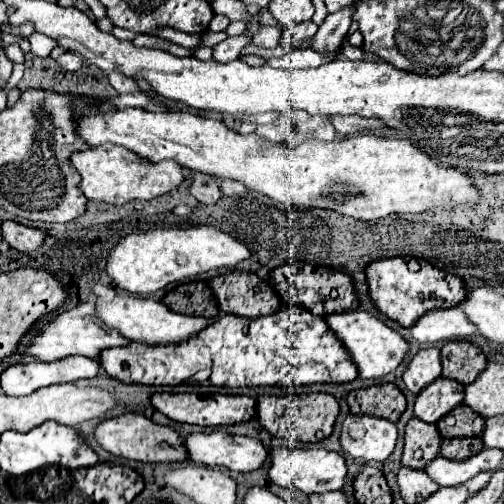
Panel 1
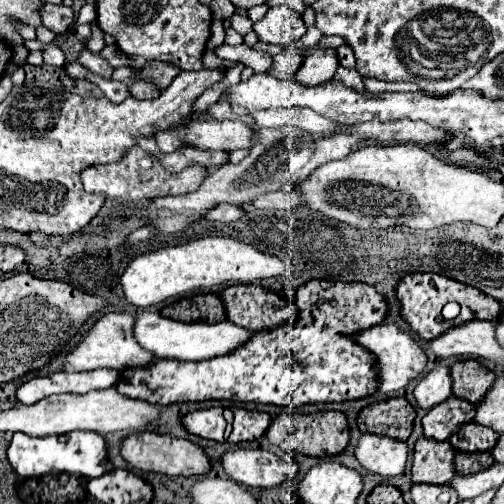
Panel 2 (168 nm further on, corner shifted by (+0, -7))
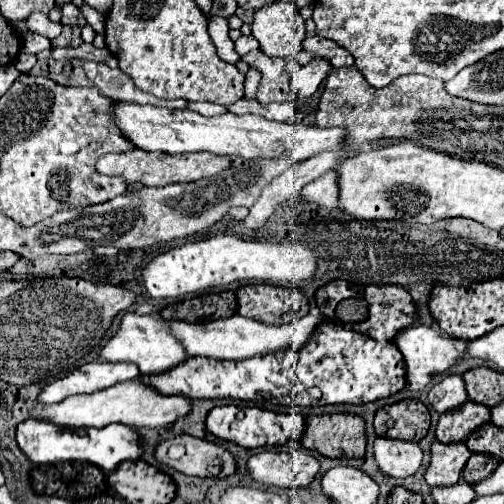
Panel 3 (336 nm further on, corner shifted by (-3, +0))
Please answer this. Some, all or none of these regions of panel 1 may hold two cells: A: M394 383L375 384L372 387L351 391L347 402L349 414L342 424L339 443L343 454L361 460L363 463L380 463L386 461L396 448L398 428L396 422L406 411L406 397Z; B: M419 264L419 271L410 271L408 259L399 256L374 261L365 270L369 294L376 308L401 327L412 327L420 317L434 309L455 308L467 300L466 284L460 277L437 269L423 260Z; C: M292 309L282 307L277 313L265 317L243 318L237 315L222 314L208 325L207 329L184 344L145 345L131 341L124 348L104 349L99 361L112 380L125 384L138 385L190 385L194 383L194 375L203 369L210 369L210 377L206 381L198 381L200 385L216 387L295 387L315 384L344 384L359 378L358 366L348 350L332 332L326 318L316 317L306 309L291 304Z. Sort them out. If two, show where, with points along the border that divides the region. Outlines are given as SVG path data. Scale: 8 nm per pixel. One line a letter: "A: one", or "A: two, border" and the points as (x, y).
A: two, border (349, 414), (379, 416), (395, 424)
B: one
C: one

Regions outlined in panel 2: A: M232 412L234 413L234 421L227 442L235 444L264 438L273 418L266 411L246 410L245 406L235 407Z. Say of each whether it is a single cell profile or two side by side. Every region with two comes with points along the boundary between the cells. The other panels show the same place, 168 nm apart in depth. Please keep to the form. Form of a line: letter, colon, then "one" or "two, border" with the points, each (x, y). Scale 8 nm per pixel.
A: one

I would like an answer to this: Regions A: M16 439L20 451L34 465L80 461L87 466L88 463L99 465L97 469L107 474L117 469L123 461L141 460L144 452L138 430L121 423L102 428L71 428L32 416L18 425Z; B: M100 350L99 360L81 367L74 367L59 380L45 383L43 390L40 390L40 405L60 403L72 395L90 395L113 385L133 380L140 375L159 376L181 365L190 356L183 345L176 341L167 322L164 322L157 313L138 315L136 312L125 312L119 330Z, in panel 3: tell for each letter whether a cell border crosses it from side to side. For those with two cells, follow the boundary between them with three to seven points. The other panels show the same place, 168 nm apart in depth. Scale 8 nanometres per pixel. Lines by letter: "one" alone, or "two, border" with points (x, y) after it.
A: one
B: two, border (99, 359), (133, 363), (140, 374)

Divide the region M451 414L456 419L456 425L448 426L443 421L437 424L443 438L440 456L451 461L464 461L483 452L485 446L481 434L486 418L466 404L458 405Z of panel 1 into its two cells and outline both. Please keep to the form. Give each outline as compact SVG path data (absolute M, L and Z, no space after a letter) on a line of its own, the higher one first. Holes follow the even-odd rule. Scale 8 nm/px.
M462 404L455 407L451 414L456 419L456 425L448 426L443 421L439 422L440 434L442 438L453 439L456 437L478 437L483 433L486 418L481 417L478 413L470 409L468 405Z
M481 436L443 438L440 456L451 461L469 460L477 453L483 452L484 447Z

